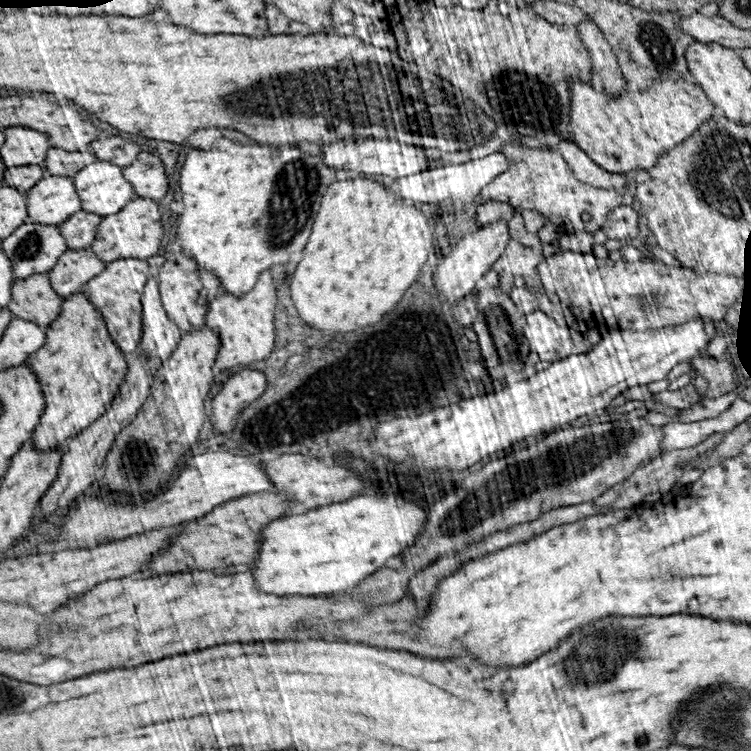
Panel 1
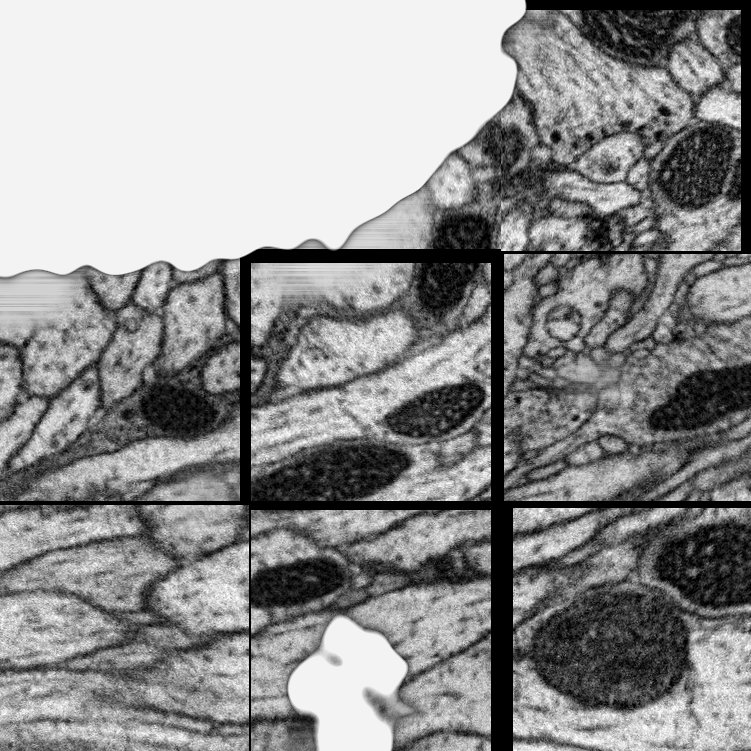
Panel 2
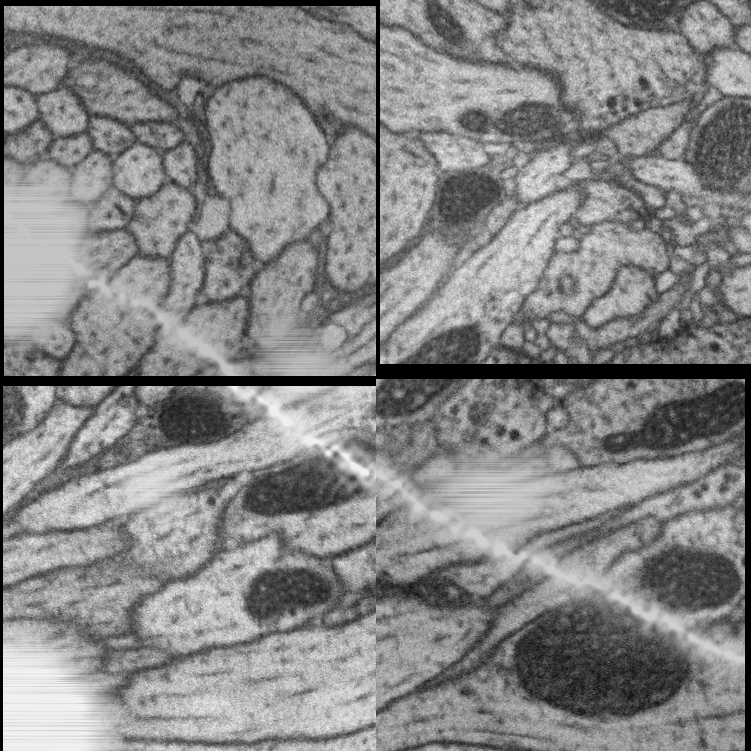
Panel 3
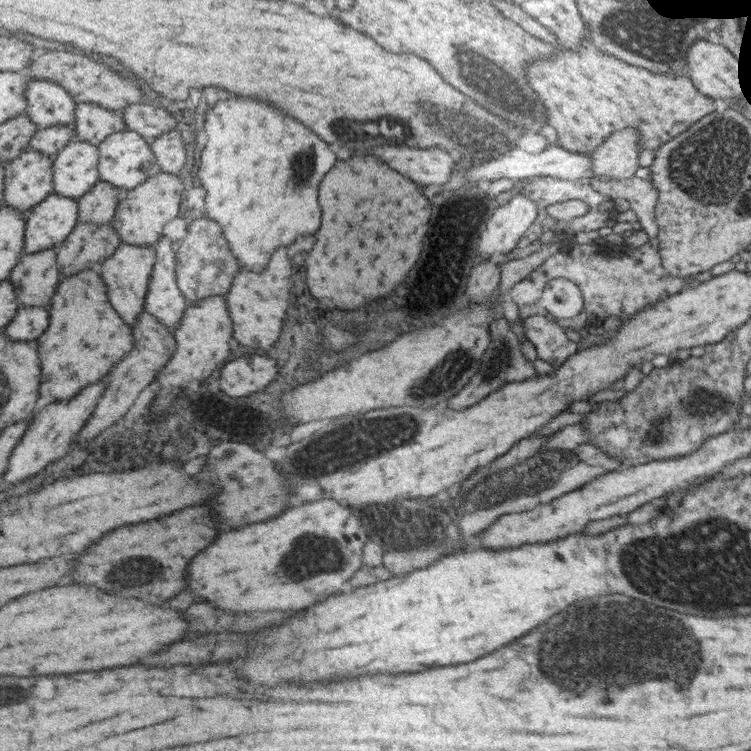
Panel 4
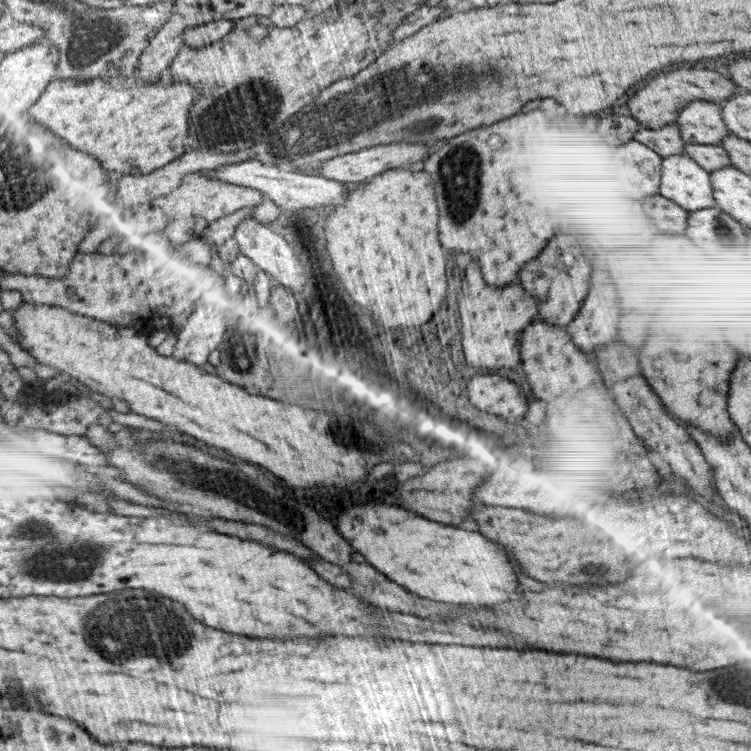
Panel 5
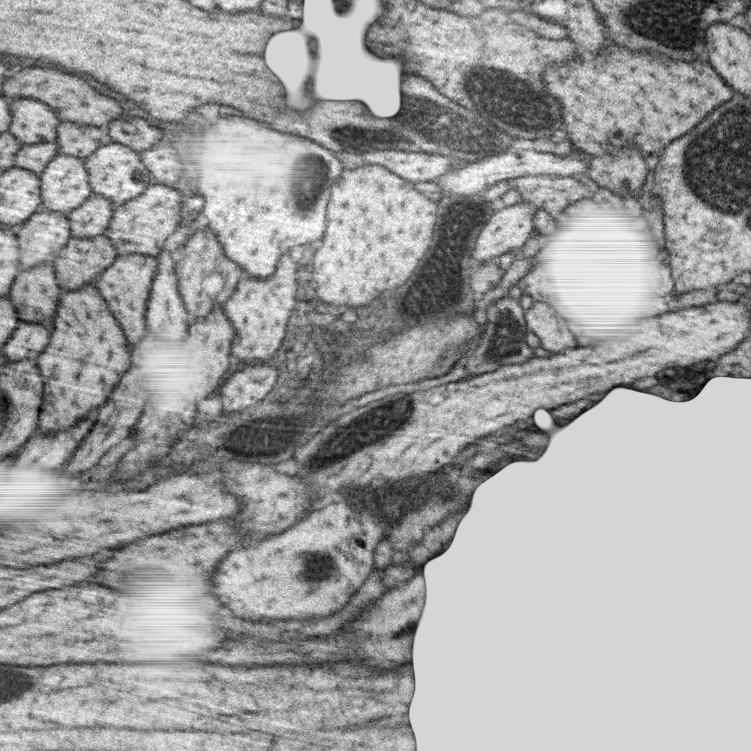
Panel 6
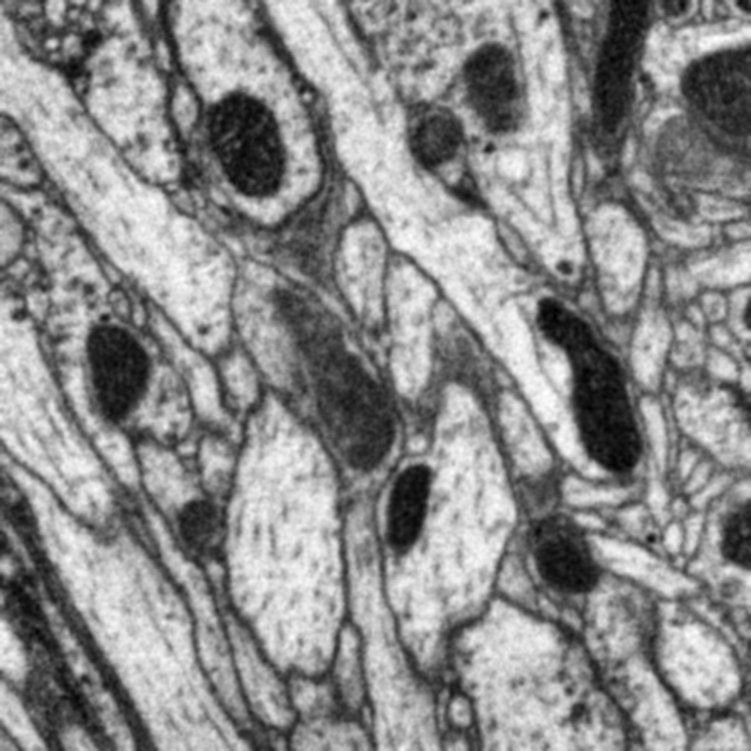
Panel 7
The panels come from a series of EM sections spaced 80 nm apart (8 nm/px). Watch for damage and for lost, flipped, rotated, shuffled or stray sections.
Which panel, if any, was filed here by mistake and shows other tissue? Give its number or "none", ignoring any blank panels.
7

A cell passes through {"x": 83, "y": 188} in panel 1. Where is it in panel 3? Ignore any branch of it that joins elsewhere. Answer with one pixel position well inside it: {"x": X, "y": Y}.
{"x": 139, "y": 171}

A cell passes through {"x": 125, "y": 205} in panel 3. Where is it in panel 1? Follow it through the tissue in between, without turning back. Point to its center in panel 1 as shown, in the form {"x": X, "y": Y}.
{"x": 80, "y": 231}

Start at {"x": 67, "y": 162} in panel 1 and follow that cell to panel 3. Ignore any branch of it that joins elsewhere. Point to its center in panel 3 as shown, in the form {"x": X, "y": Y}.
{"x": 110, "y": 135}

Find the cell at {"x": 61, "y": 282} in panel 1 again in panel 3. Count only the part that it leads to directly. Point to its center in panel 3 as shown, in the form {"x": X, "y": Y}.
{"x": 103, "y": 255}

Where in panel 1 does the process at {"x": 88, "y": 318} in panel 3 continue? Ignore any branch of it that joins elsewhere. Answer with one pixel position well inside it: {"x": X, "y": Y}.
{"x": 81, "y": 371}

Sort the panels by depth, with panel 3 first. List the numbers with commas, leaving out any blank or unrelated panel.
3, 2, 4, 6, 5, 1

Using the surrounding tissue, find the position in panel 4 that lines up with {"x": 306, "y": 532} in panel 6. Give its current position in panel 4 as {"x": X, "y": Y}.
{"x": 306, "y": 520}

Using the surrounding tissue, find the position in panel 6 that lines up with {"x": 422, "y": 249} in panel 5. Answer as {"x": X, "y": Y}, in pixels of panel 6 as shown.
{"x": 339, "y": 245}

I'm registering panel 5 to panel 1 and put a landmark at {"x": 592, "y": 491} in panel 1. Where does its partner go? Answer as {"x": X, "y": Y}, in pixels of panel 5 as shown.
{"x": 153, "y": 494}

